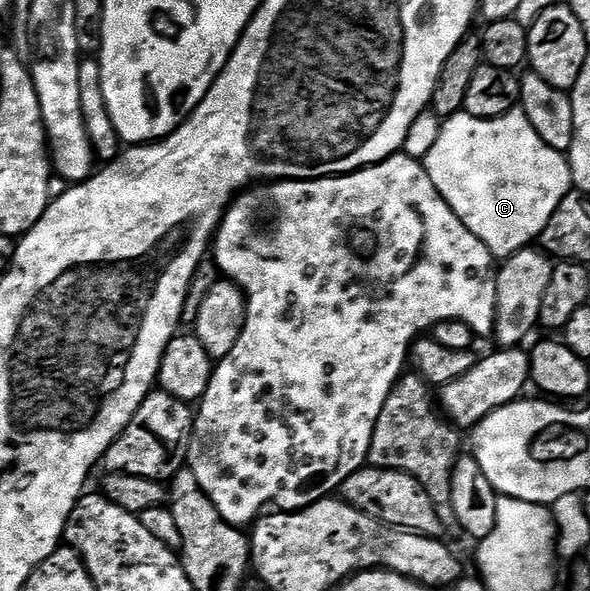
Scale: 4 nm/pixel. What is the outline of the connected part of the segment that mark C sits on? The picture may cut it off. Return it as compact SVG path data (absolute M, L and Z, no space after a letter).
M519 109L494 119L452 115L442 122L439 137L423 162L443 201L497 261L526 250L532 239L540 240L559 201L574 190L568 158L548 147Z

